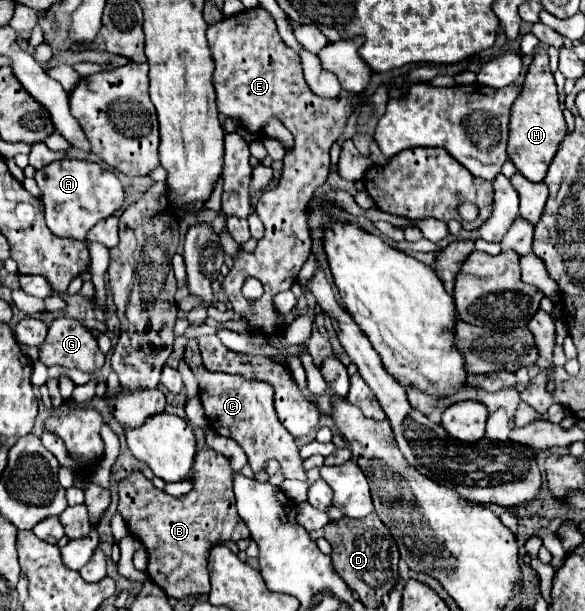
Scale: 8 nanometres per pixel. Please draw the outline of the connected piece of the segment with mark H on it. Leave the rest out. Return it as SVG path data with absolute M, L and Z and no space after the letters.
M538 47L534 59L528 67L522 91L512 105L510 115L510 137L508 137L508 157L516 165L516 169L530 181L544 181L548 165L558 151L560 141L566 135L566 121L558 103L556 83L552 71L548 67L546 49Z

